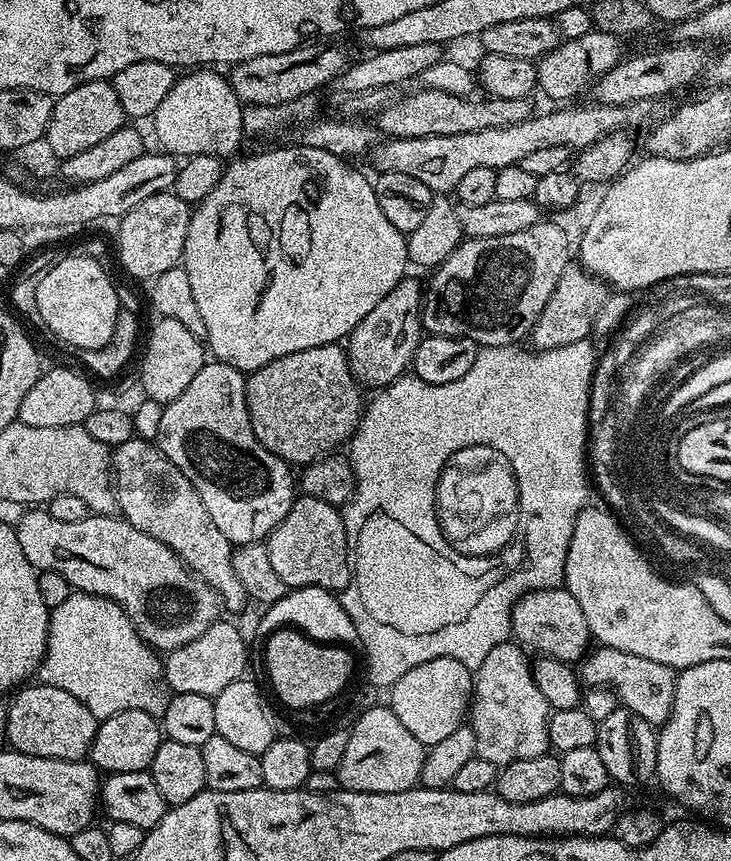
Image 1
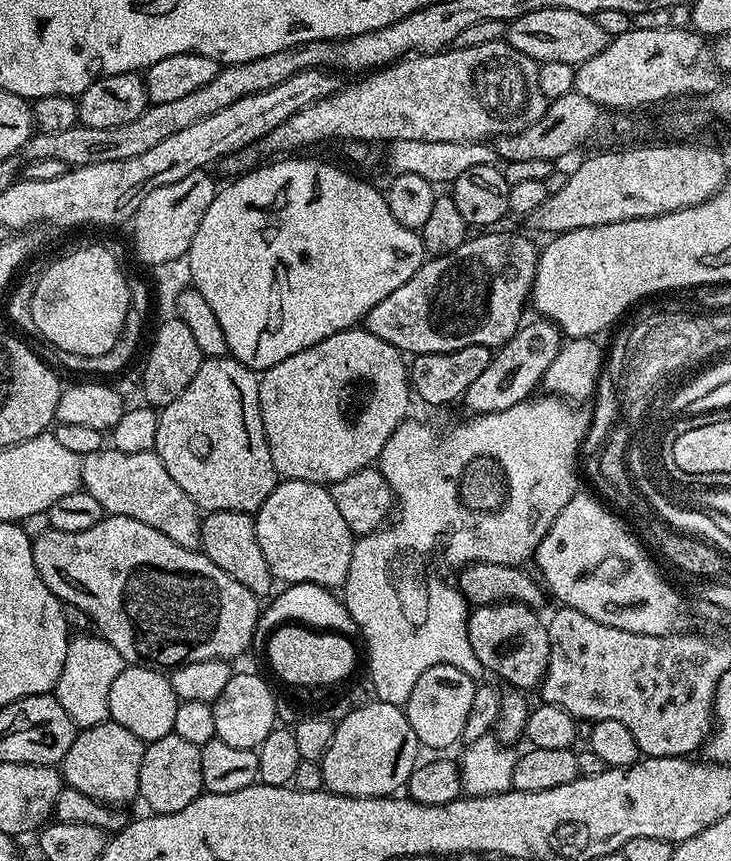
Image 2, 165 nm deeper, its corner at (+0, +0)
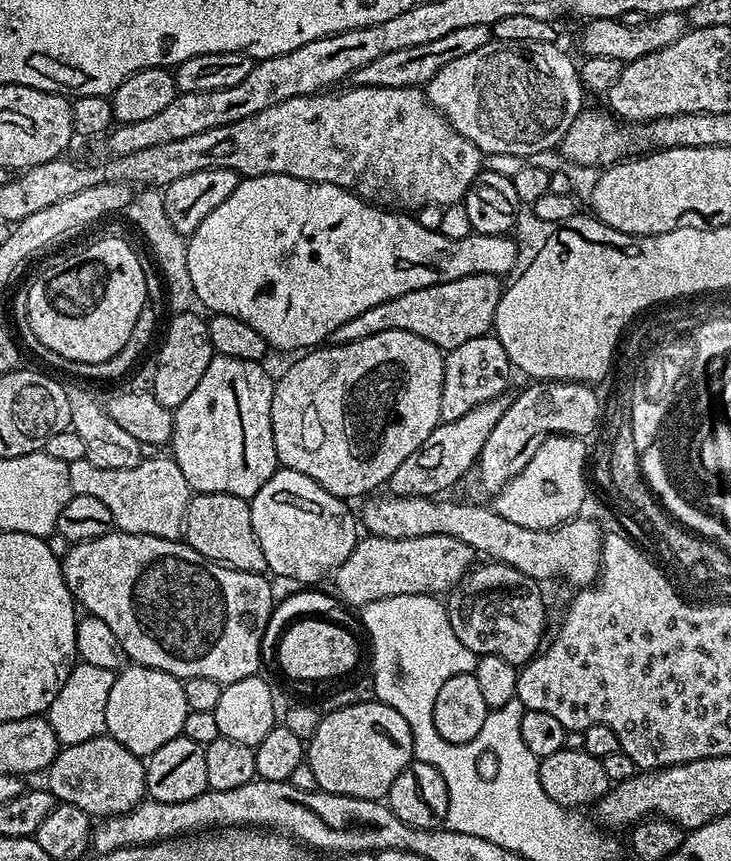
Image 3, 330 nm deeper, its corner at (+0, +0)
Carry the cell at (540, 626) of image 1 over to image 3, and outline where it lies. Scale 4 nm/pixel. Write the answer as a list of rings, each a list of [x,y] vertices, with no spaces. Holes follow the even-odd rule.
[[[426,534],[418,538],[365,535],[357,539],[350,558],[336,568],[335,591],[348,606],[363,606],[391,596],[439,597],[451,592],[472,571],[472,559],[473,550],[466,542],[458,542],[458,538],[446,534]]]

